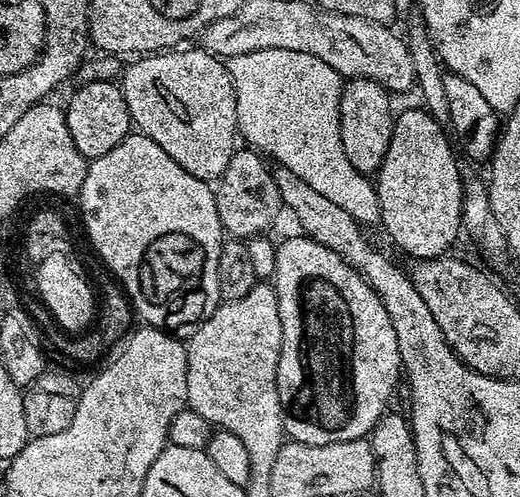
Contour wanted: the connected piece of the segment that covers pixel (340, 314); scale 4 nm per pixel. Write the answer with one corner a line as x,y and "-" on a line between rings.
309,237
288,239
276,251
276,279
274,286
278,297
278,313
282,325
282,341
280,342
280,360
276,384
278,397
284,410
284,434
291,442
305,443
306,445
330,445
338,441
354,441
371,436
376,422
389,410
388,402
396,391
396,382
401,382
402,368
398,353
398,337
394,337
394,325
390,325
390,313
386,313
386,305
374,293
374,289
358,274
334,249
326,249
326,245

